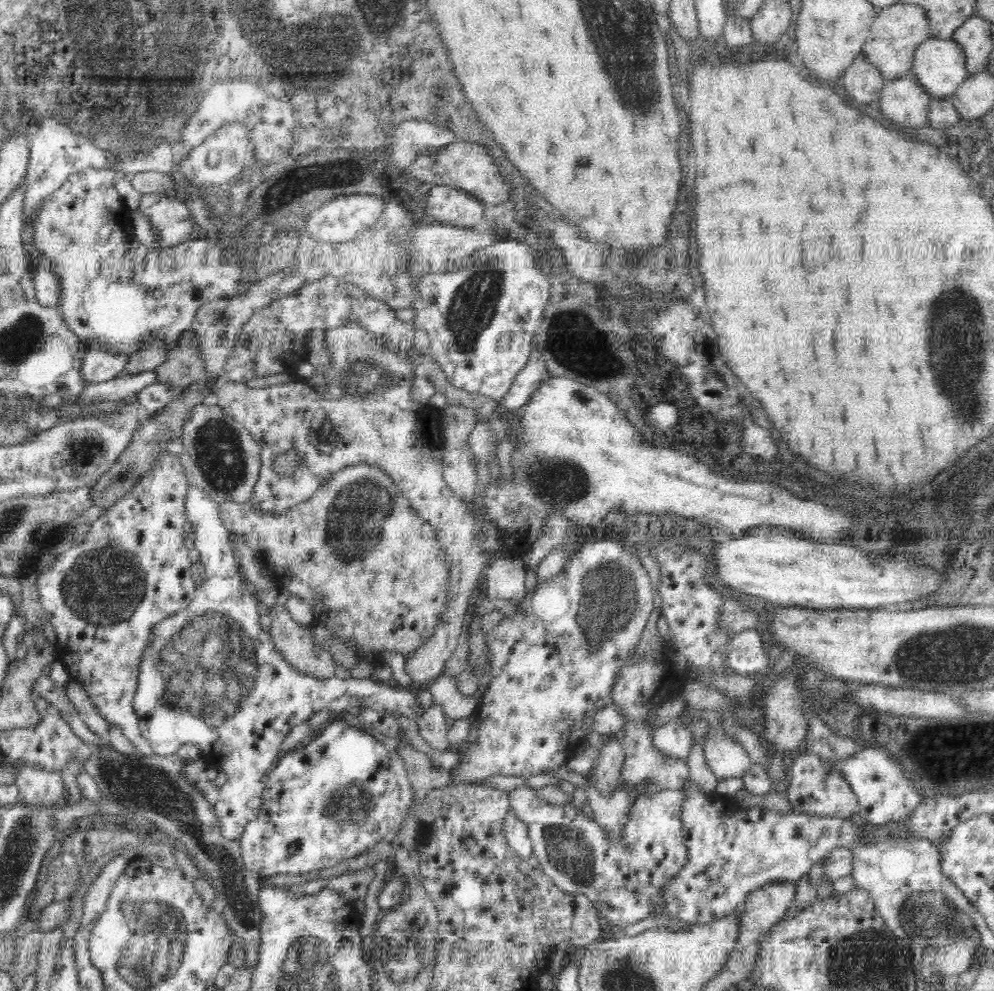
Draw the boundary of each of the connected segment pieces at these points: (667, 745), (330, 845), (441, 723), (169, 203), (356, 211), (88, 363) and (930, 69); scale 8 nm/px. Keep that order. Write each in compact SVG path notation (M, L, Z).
M683 713L681 716L676 716L673 720L666 722L652 733L653 748L657 748L662 756L666 758L679 758L680 760L687 760L690 754L690 749L693 745L692 724L698 724L694 720L695 713Z
M349 718L328 723L321 728L316 738L311 740L302 750L298 750L298 752L290 750L282 754L267 774L259 815L244 827L241 836L238 838L246 868L258 873L262 877L282 874L282 872L302 875L304 872L320 870L321 868L340 864L340 862L344 862L348 858L354 858L354 856L362 856L370 848L374 848L378 842L391 843L398 836L400 826L402 826L402 822L406 819L410 806L414 806L415 792L412 789L412 785L410 785L409 773L400 755L394 750L388 750L383 743L374 739L372 735L367 734L364 731L364 727L359 723L352 722Z
M435 702L425 711L426 714L416 721L420 736L434 750L440 750L440 752L453 750L448 744L447 731L449 727L446 726L446 715L442 706Z
M145 193L139 200L139 211L157 230L159 246L170 249L178 246L192 236L192 218L190 210L179 198L169 197L161 193Z
M349 194L330 199L313 210L303 227L307 229L312 240L318 243L343 243L351 241L364 229L369 229L380 218L385 209L384 198L370 194Z
M90 350L81 360L80 372L84 382L94 384L122 375L125 369L126 356L110 354L106 350Z
M930 38L915 50L911 74L932 99L950 98L969 76L965 60L963 48L953 39Z

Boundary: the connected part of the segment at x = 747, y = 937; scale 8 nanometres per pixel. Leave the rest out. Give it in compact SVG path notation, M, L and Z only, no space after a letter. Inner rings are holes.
M770 882L760 886L758 890L750 892L746 896L743 907L739 910L740 933L737 943L743 947L750 946L765 937L774 926L780 923L786 912L793 905L793 899L797 891L796 882Z

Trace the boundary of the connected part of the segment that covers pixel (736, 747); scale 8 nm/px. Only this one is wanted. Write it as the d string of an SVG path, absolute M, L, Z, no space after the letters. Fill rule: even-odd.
M719 725L712 727L703 744L709 755L712 772L719 778L743 777L751 764L749 754Z

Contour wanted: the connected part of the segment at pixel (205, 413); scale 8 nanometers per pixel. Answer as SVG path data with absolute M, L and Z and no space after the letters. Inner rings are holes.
M214 401L195 406L180 438L184 451L179 459L191 486L198 486L214 503L249 503L261 472L261 447L240 422Z

